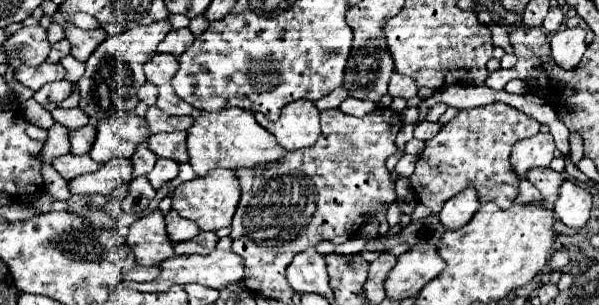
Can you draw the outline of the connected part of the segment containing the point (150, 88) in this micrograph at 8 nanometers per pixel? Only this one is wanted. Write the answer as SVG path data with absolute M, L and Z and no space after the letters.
M145 83L143 89L139 89L139 99L147 105L155 105L157 101L157 87L153 83Z

